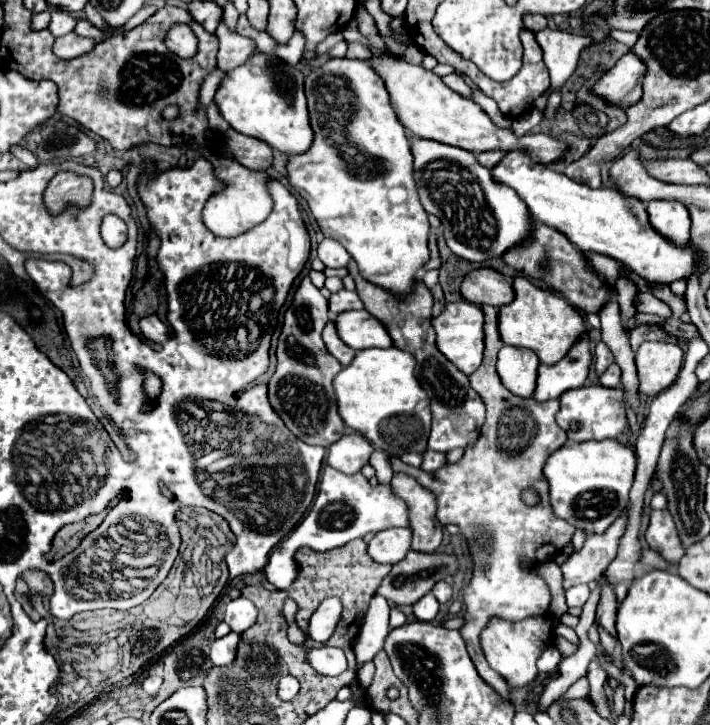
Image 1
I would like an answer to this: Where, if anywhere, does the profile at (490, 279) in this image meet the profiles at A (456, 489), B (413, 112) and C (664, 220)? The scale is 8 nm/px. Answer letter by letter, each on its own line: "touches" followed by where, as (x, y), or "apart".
A: touches (490, 305)
B: apart
C: apart

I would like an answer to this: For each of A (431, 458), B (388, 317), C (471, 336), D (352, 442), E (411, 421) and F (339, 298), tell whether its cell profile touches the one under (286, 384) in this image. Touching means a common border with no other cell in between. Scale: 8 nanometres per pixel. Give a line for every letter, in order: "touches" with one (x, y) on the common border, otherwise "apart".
A: apart
B: apart
C: apart
D: touches (335, 441)
E: touches (336, 399)
F: touches (328, 309)

